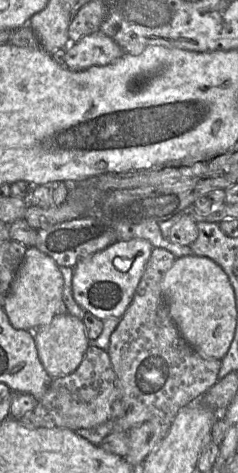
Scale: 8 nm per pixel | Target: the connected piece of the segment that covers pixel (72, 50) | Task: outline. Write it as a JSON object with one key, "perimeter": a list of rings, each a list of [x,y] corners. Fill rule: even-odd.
{"perimeter":[[[96,32],[67,47],[65,66],[72,71],[83,71],[92,66],[110,64],[124,53],[112,38]]]}

